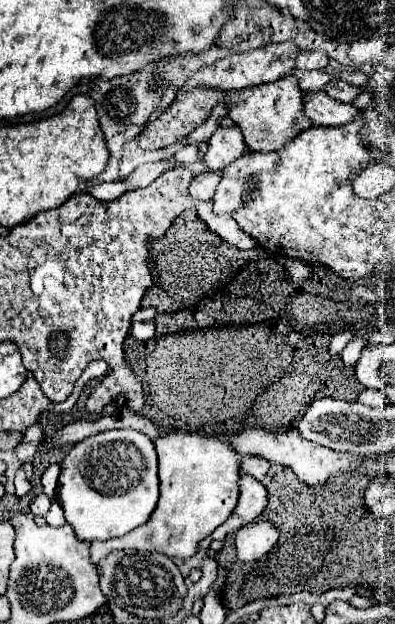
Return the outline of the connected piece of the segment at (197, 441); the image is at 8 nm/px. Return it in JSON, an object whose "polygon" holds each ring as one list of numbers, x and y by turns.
{"polygon":[[168,432,162,438,154,440,158,462,160,462,160,500,156,510,152,512,150,520,130,534,106,542,90,542,90,562,100,562,110,554,110,550,126,550,126,548,136,548,136,550,156,550,166,556,176,556,176,558,188,558,192,556,198,548,198,540,206,538,218,524,226,522,228,516,232,514,234,506,238,504,238,494,240,494,240,454,232,448,232,444,226,438,220,436,210,436,202,432]]}

